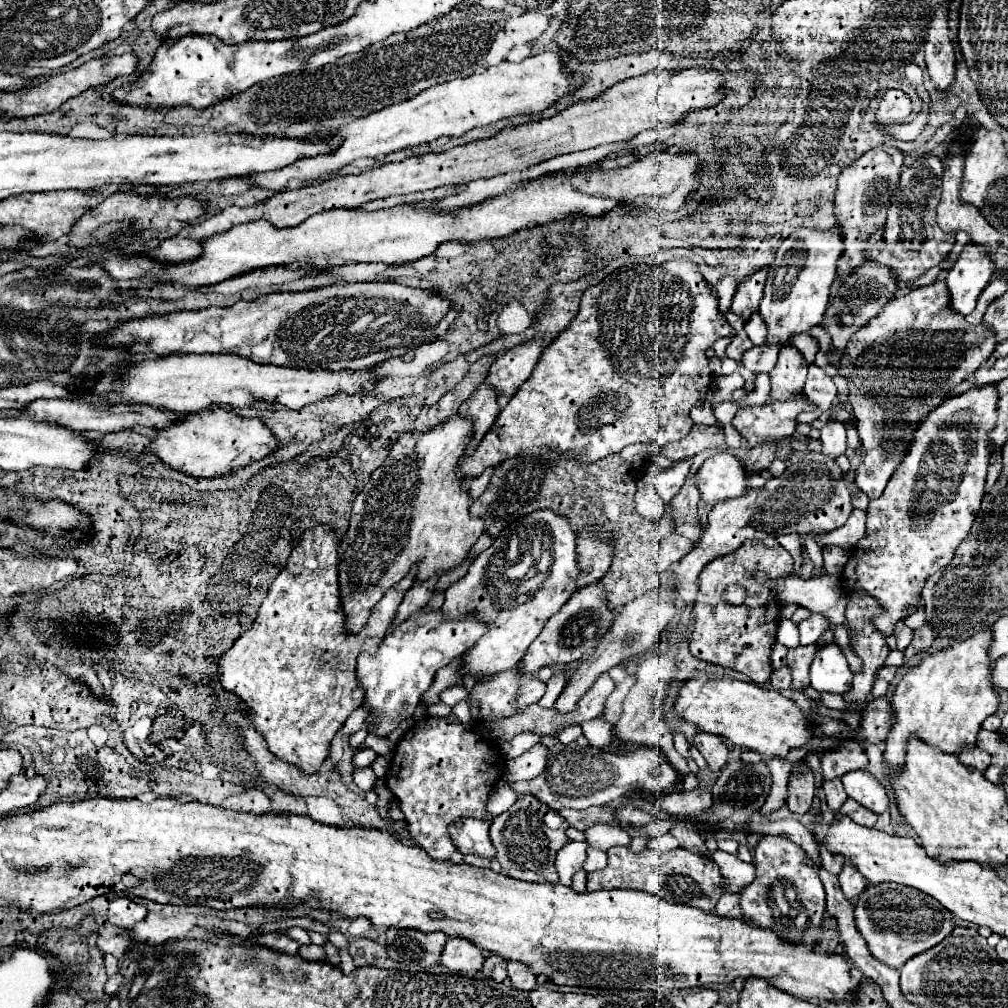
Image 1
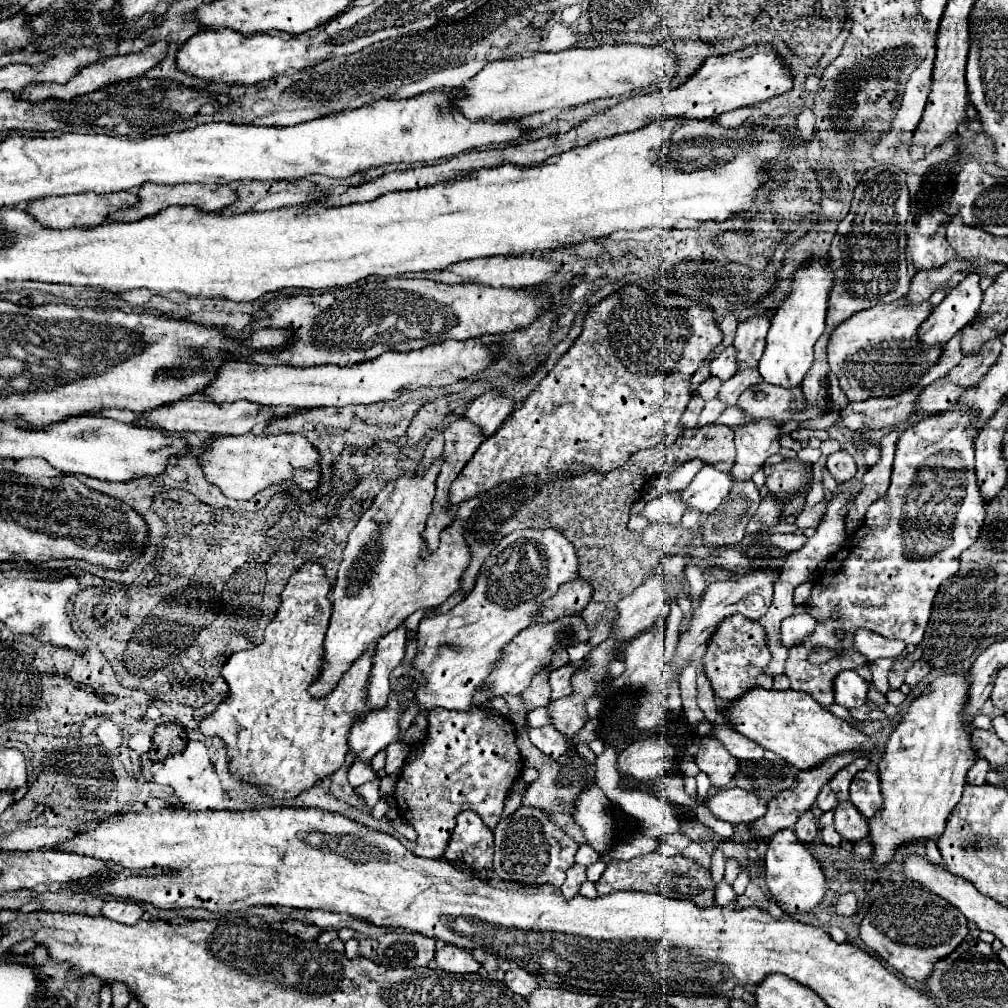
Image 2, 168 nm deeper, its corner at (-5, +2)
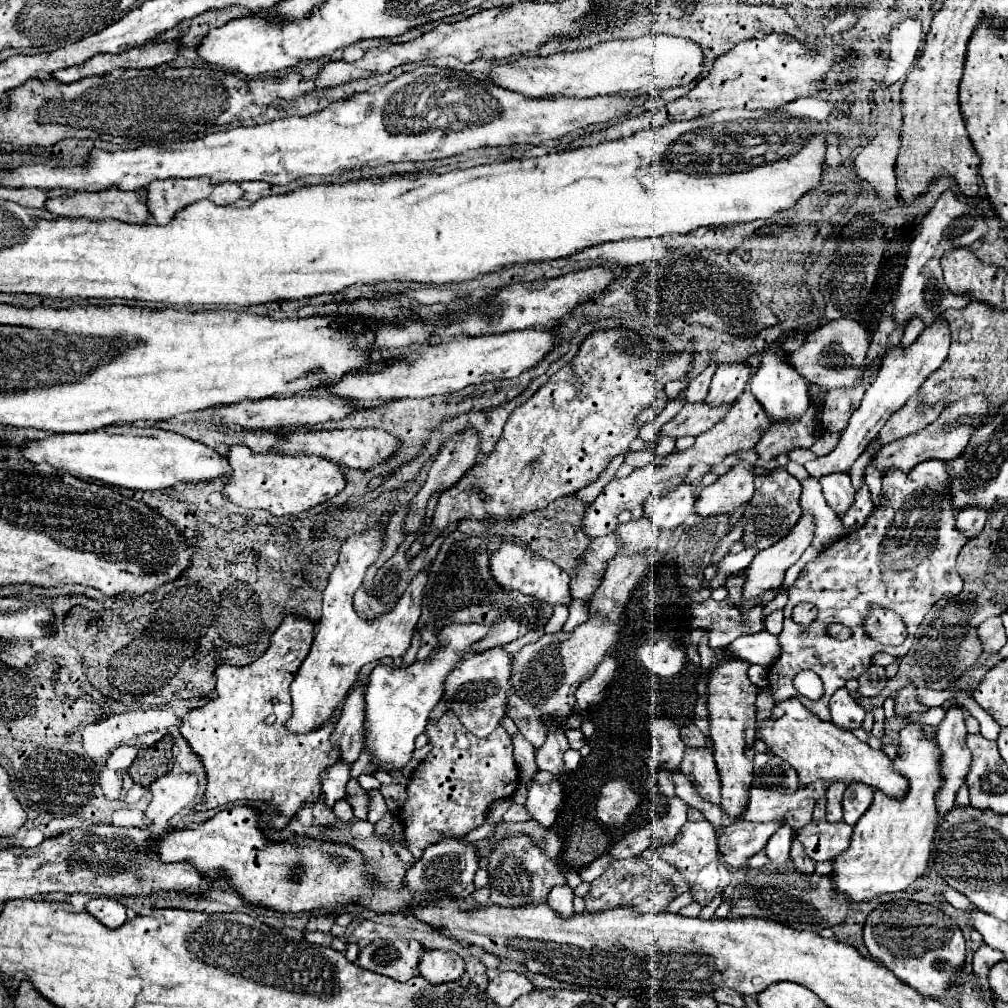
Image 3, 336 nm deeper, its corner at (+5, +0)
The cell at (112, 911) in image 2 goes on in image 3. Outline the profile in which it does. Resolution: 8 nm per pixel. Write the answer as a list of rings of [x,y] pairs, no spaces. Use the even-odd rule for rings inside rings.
[[[96,897],[86,903],[86,909],[88,909],[88,913],[92,913],[98,921],[102,921],[110,929],[120,927],[126,921],[126,909],[116,899]]]

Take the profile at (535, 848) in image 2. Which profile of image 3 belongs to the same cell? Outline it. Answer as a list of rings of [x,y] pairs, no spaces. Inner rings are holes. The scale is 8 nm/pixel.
[[[520,835],[516,839],[502,839],[490,855],[490,901],[500,907],[522,907],[544,903],[554,885],[566,885],[566,877],[560,871],[560,863],[548,859],[542,849],[534,847],[530,837]]]

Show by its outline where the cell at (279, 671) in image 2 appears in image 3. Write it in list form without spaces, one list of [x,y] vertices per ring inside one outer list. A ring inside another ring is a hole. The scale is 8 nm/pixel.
[[[288,615],[272,635],[270,649],[258,661],[246,667],[220,665],[216,669],[218,697],[184,717],[180,735],[200,757],[208,779],[204,801],[194,811],[236,801],[262,801],[276,811],[270,829],[284,829],[302,805],[318,801],[320,773],[338,761],[338,749],[330,743],[334,723],[306,735],[294,735],[284,727],[292,713],[290,683],[308,657],[312,631],[314,625],[308,619]],[[270,715],[274,715],[274,723],[266,721]]]

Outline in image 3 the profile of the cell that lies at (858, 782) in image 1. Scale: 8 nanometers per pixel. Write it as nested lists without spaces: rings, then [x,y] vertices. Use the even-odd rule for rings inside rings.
[[[852,783],[844,793],[844,823],[856,825],[856,821],[866,813],[874,799],[874,791],[866,785]]]

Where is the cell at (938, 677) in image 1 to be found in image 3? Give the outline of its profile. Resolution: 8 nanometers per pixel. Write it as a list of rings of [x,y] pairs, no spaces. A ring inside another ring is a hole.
[[[906,725],[900,731],[900,745],[894,767],[910,781],[910,791],[900,801],[880,791],[874,793],[870,809],[854,825],[850,847],[834,859],[832,887],[836,893],[846,895],[848,901],[862,903],[884,893],[904,891],[912,881],[924,875],[938,815],[934,797],[942,785],[938,759],[940,751],[934,743],[934,737],[926,737],[922,733],[922,725]]]

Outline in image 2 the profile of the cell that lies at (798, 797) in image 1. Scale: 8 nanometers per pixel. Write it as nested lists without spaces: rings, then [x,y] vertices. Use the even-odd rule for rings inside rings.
[[[812,809],[804,811],[804,815],[800,815],[800,819],[796,821],[796,825],[792,825],[792,831],[804,841],[804,843],[810,843],[816,839],[816,821],[814,821],[814,813]]]

